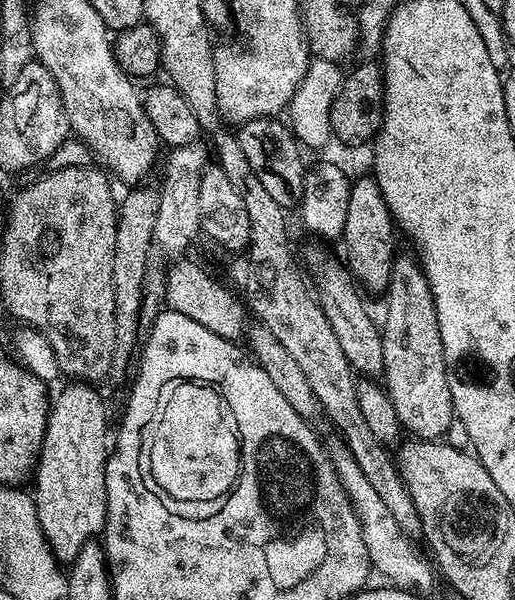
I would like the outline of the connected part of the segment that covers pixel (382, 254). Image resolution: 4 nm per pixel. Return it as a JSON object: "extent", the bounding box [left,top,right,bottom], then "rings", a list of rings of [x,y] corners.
{"extent":[342,177,398,295],"rings":[[[367,177],[360,178],[357,182],[355,179],[350,185],[350,204],[346,204],[346,224],[342,235],[342,258],[353,279],[365,291],[373,290],[374,293],[383,295],[390,284],[392,261],[398,253],[395,238],[398,230],[382,196],[382,188],[378,188],[375,177]]]}

